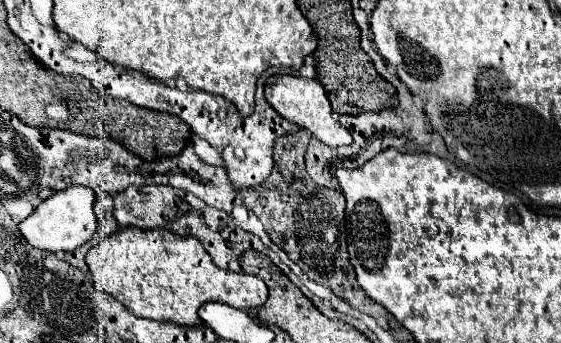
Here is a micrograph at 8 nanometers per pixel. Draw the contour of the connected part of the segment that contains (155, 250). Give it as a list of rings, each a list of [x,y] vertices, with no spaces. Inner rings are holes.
[[[130,227],[126,231],[118,231],[100,241],[100,245],[86,255],[86,263],[90,267],[96,289],[110,293],[130,313],[134,313],[136,317],[154,319],[158,323],[174,323],[178,327],[200,327],[202,321],[198,317],[198,309],[206,301],[220,301],[238,309],[258,309],[268,299],[266,283],[260,277],[246,275],[242,271],[236,273],[218,269],[200,241],[196,241],[196,237],[180,237],[176,233],[170,233],[168,229],[140,231],[136,227]]]

